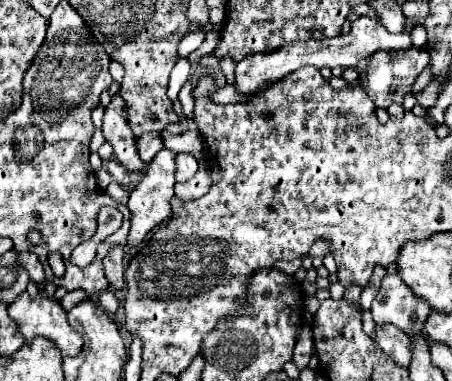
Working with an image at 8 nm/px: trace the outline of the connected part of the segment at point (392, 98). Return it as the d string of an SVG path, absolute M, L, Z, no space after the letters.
M410 47L402 51L376 51L372 55L372 63L366 75L360 75L362 87L366 89L368 97L376 103L376 107L388 109L392 103L402 103L404 95L412 91L412 85L416 77L422 73L422 69L428 65L428 53L426 49Z

